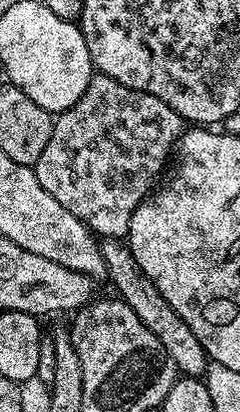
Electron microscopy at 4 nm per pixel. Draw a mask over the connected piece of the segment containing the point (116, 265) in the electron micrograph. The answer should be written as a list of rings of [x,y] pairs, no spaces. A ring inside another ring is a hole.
[[[103,239],[99,248],[107,269],[106,278],[111,279],[112,285],[115,286],[114,294],[122,299],[125,305],[129,305],[129,309],[133,309],[133,313],[141,317],[141,325],[145,325],[145,329],[149,329],[149,333],[153,333],[153,337],[161,341],[161,346],[165,348],[165,353],[169,353],[176,372],[187,377],[202,376],[209,362],[207,350],[203,348],[201,341],[197,341],[197,333],[193,333],[193,329],[189,329],[189,325],[181,321],[173,305],[169,305],[165,297],[161,297],[157,285],[153,285],[153,281],[149,281],[149,277],[141,273],[141,265],[137,265],[137,257],[133,257],[126,242],[123,239]]]

